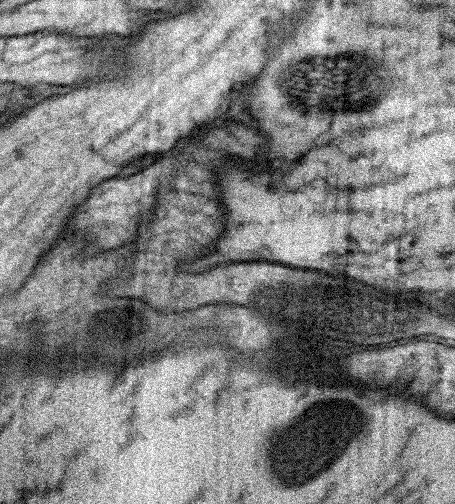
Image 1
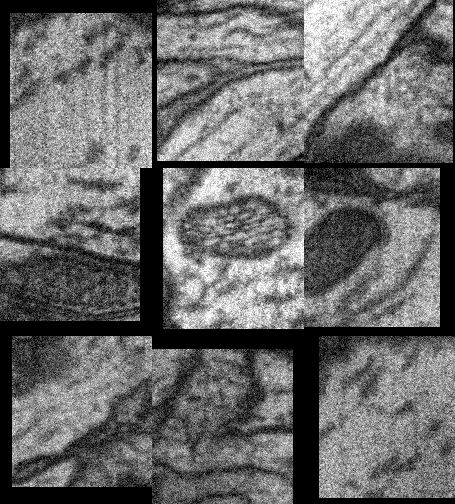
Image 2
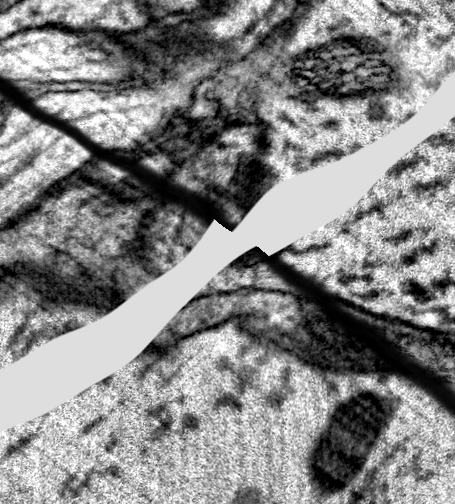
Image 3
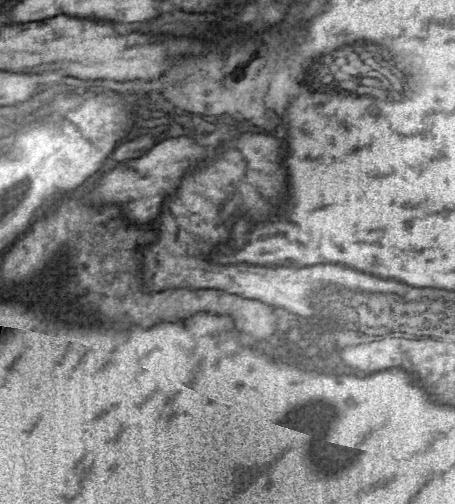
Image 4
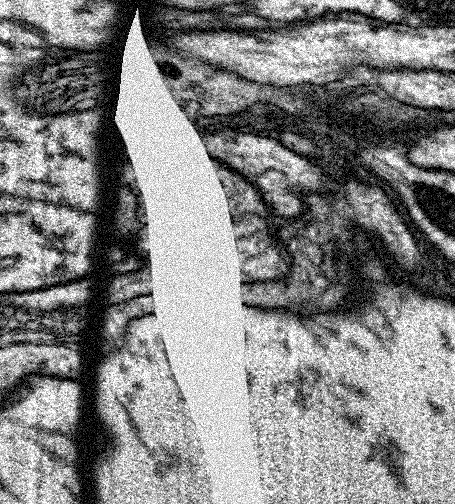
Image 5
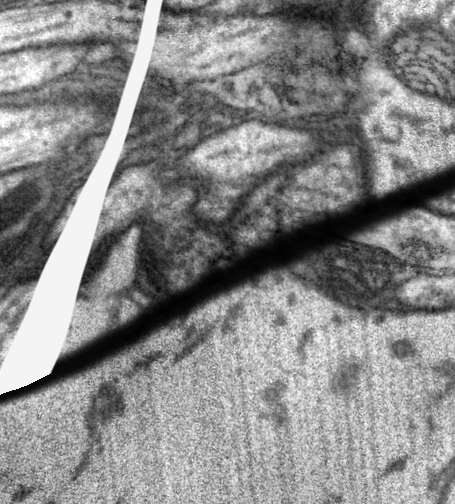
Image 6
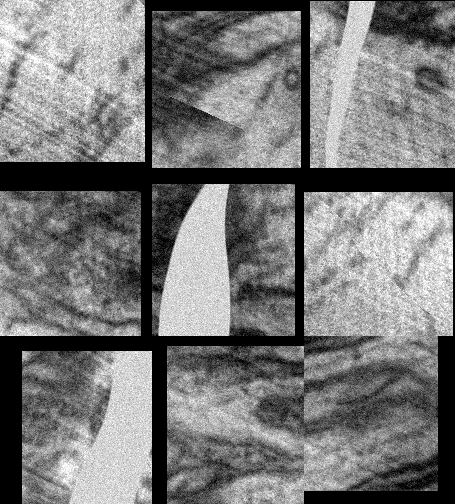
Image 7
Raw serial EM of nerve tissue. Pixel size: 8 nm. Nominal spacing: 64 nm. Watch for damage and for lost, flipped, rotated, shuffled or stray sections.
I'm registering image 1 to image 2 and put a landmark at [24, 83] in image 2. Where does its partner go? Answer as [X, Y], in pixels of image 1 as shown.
[134, 420]

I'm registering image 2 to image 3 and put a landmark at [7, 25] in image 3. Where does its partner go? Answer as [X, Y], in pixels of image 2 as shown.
[225, 0]

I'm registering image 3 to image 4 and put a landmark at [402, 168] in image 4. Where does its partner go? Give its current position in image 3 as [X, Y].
[414, 192]

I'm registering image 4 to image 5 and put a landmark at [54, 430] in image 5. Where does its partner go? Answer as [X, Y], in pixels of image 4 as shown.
[393, 421]

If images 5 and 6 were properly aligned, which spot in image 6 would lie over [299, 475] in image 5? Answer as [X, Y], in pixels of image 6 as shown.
[191, 428]

